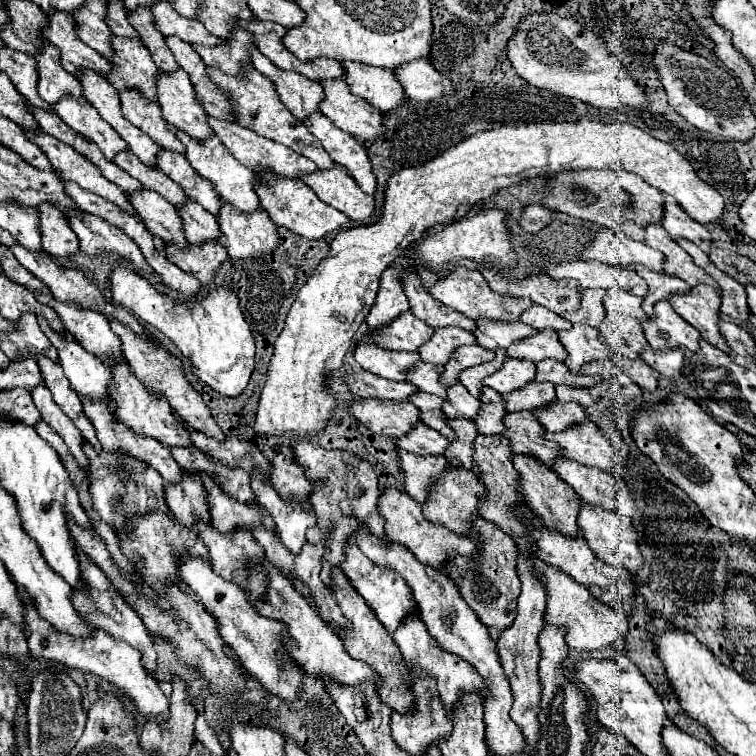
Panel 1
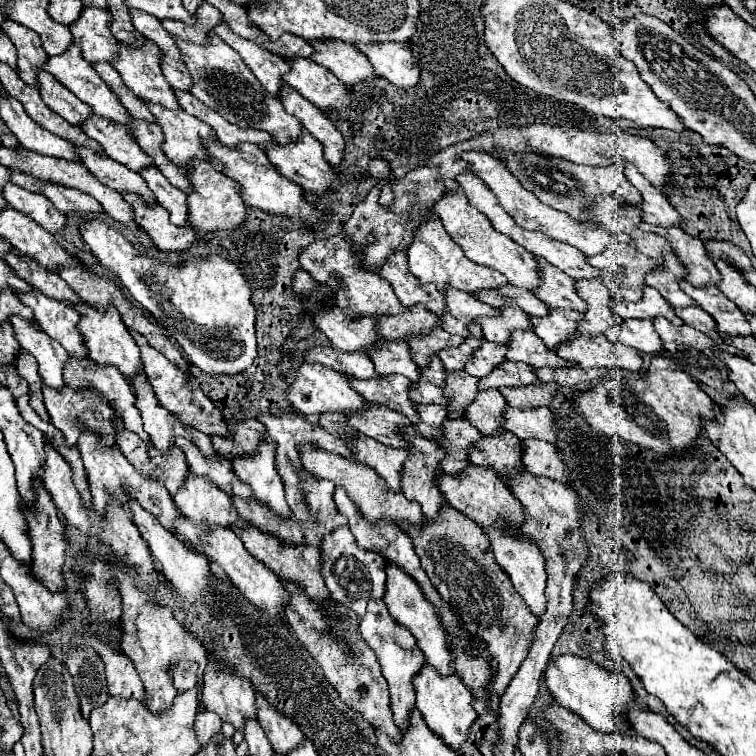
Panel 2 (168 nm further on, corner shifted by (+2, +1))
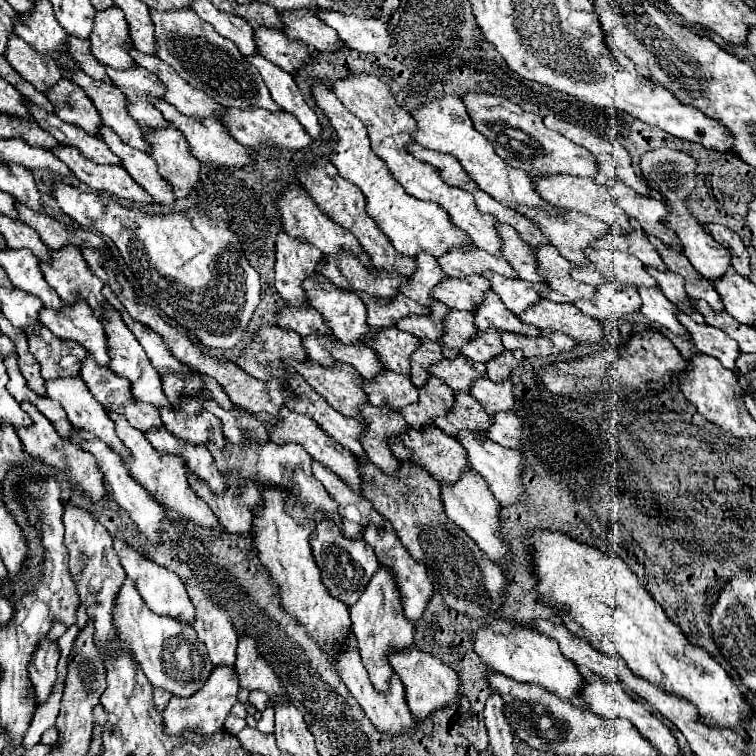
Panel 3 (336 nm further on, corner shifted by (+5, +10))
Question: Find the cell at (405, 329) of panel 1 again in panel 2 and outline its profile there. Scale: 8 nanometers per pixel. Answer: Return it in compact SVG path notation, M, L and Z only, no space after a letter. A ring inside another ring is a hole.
M341 235L313 241L309 249L299 253L299 263L305 271L313 273L313 277L319 283L325 283L333 291L333 299L339 303L339 307L349 315L353 313L353 317L355 315L397 315L405 311L395 291L391 289L389 281L381 279L375 273L365 271L359 259L355 257L355 253L351 251L349 243Z

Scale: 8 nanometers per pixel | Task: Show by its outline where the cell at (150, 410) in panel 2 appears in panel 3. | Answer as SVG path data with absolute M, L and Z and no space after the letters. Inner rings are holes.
M118 316L118 320L110 320L110 324L104 324L104 326L106 326L106 336L110 336L110 356L112 356L110 370L116 376L126 378L130 382L132 400L152 404L154 408L172 408L166 394L162 392L162 378L158 376L158 372L154 372L154 368L150 368L150 362L148 362L148 356L146 356L144 348L140 346L136 336L126 328L122 318Z

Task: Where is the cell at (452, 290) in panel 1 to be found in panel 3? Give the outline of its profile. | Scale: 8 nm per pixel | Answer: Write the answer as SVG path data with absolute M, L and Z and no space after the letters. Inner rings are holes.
M316 84L312 88L312 94L316 98L316 104L324 110L324 114L330 118L330 124L338 132L338 144L330 158L332 164L338 168L342 178L346 178L348 182L356 184L362 190L368 202L366 210L380 224L382 232L390 238L396 252L400 252L402 256L410 256L410 258L422 252L432 254L434 258L440 258L446 252L456 250L456 248L474 248L466 232L450 224L450 218L446 216L444 208L440 208L434 202L422 202L406 194L402 184L398 184L394 176L390 174L390 168L380 160L380 156L372 152L370 138L368 138L364 124L342 106L342 102L334 96L328 84Z

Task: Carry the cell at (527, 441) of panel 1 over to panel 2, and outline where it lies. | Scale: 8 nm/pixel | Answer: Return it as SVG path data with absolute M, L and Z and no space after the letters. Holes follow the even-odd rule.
M487 389L487 391L477 391L477 401L465 409L465 419L471 421L483 435L497 435L503 431L501 415L505 409L507 401L497 389Z

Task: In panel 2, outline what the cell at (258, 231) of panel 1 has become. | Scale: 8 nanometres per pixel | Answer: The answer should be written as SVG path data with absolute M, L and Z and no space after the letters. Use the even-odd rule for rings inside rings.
M193 161L193 169L185 173L193 191L187 193L189 205L189 221L193 227L203 231L217 231L217 229L235 229L245 221L245 203L237 189L237 183L229 177L221 177L219 171L213 171L207 161Z

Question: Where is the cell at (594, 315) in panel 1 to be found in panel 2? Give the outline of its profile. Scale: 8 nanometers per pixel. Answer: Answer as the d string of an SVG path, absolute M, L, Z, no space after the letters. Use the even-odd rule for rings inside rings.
M535 257L535 261L541 265L541 285L537 285L535 295L549 307L563 307L585 313L585 301L575 293L575 279L561 273L541 257Z

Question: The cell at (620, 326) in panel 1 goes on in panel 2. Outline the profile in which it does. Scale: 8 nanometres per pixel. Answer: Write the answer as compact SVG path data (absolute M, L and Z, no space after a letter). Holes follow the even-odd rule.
M593 277L589 281L577 281L577 293L581 293L581 299L587 303L587 311L579 325L581 333L597 335L605 333L607 327L617 325L617 315L609 307L611 293L599 277Z

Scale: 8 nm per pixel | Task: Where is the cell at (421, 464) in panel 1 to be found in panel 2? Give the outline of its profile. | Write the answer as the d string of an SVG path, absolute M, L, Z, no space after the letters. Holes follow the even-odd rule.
M349 431L347 441L351 441L351 459L375 469L393 491L399 491L399 471L407 459L407 449L393 449L373 441L361 433Z

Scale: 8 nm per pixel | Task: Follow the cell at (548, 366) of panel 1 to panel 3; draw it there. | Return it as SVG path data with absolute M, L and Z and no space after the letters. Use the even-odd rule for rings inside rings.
M488 292L486 300L482 302L482 308L474 314L474 322L478 324L478 330L488 332L494 330L498 334L510 332L510 334L522 334L522 336L538 336L540 332L536 328L530 328L528 324L520 322L518 316L514 316L498 298L496 292Z

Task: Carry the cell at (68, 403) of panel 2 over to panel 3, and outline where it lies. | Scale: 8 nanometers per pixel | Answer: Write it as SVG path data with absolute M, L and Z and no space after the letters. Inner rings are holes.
M44 326L42 336L28 336L28 346L42 368L44 380L80 376L82 364L88 354L84 348L78 348L78 344L66 344L66 340L56 340L56 336L52 336L52 332Z

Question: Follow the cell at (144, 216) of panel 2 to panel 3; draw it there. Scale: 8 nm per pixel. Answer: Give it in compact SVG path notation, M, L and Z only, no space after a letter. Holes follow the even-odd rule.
M62 146L54 152L74 174L80 182L90 186L96 192L108 192L114 198L124 198L132 204L152 204L154 200L144 192L144 188L130 178L130 174L122 166L100 166L92 160L84 158L76 148Z

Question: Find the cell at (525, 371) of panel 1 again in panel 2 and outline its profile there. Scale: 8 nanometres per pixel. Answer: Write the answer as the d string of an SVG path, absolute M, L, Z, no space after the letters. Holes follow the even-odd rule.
M483 337L481 347L475 349L471 359L465 363L465 373L473 377L485 377L485 373L491 373L493 367L497 367L505 359L505 345L493 345L493 341L487 341Z

